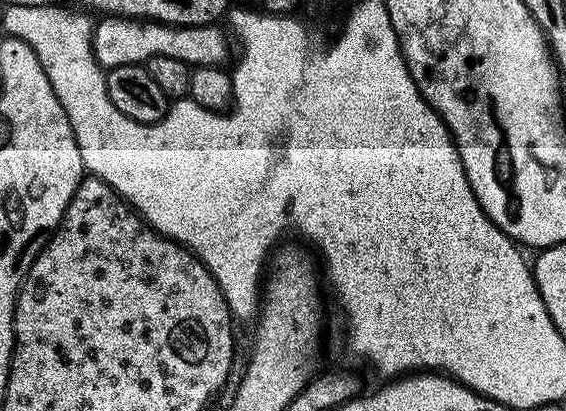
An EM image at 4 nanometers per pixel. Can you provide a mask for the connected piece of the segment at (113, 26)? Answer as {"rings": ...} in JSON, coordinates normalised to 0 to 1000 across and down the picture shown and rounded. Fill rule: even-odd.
{"rings":[[[182,39],[161,75],[161,122],[184,173],[216,161],[256,156],[270,136],[306,136],[337,163],[389,158],[401,136],[401,102],[385,61],[300,63],[295,54],[263,54],[251,44]]]}

